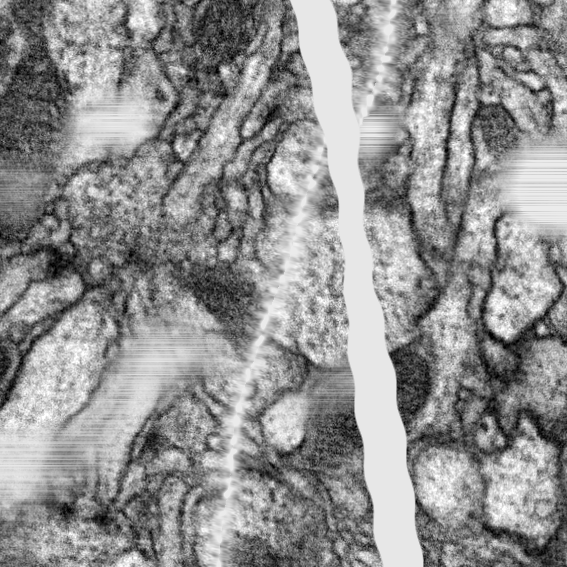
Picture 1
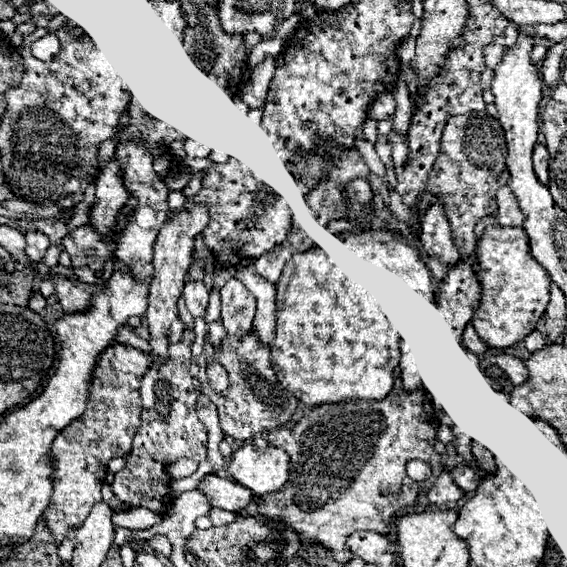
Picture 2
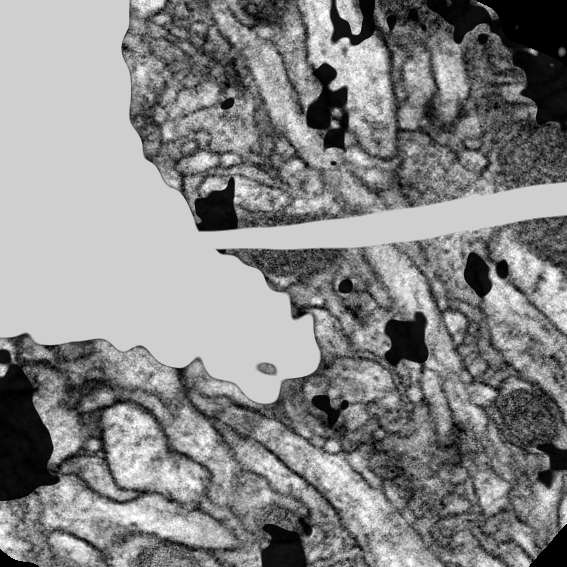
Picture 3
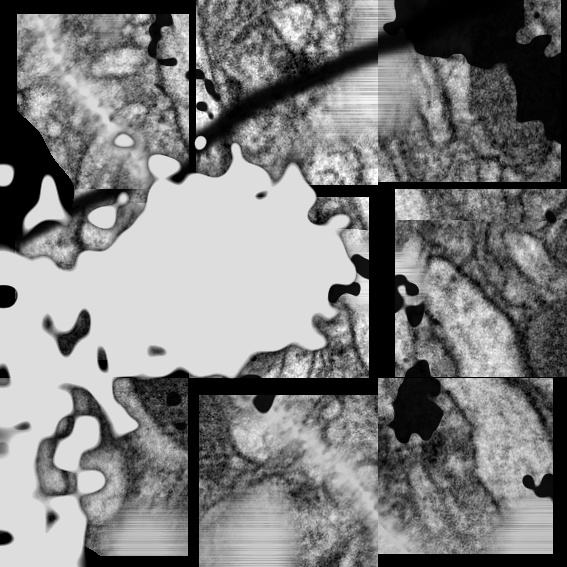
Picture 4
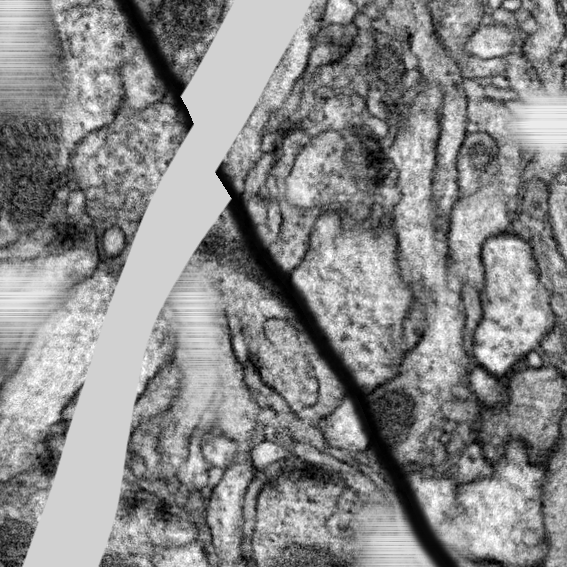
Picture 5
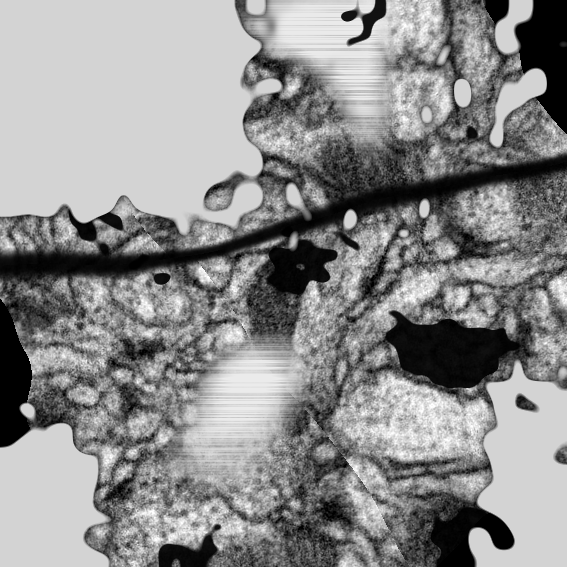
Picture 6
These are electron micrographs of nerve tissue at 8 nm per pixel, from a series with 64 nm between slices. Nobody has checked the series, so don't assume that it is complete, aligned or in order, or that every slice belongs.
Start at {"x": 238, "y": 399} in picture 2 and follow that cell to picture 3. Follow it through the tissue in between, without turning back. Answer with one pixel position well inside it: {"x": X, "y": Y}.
{"x": 306, "y": 256}

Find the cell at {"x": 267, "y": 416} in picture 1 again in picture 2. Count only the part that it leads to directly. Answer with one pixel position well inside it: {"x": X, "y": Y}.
{"x": 262, "y": 470}

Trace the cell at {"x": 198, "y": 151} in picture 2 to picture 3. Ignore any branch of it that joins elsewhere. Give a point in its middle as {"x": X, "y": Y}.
{"x": 456, "y": 323}

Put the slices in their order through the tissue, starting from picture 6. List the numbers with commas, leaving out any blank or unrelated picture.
6, 5, 1, 3, 4, 2

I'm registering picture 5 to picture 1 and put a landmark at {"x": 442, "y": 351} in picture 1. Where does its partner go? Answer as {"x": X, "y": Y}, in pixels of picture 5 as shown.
{"x": 430, "y": 385}

